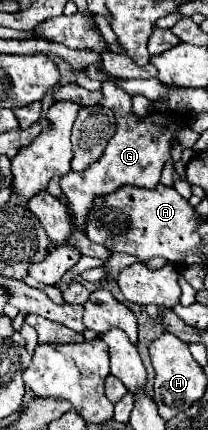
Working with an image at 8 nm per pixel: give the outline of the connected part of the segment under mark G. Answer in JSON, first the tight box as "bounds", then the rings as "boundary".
{"bounds":[59,81,187,235],"boundary":[[[105,81],[101,91],[103,91],[101,105],[109,107],[117,113],[117,131],[111,137],[111,141],[107,143],[103,155],[91,167],[87,167],[85,171],[69,171],[59,181],[59,185],[63,189],[63,199],[69,203],[71,211],[73,211],[75,227],[79,227],[79,231],[83,231],[83,235],[87,235],[87,215],[97,197],[111,195],[123,185],[153,189],[159,183],[163,165],[169,159],[173,135],[177,133],[177,129],[187,125],[187,119],[183,115],[175,115],[171,111],[165,115],[151,113],[147,119],[141,121],[131,113],[131,97],[123,89]]]}

